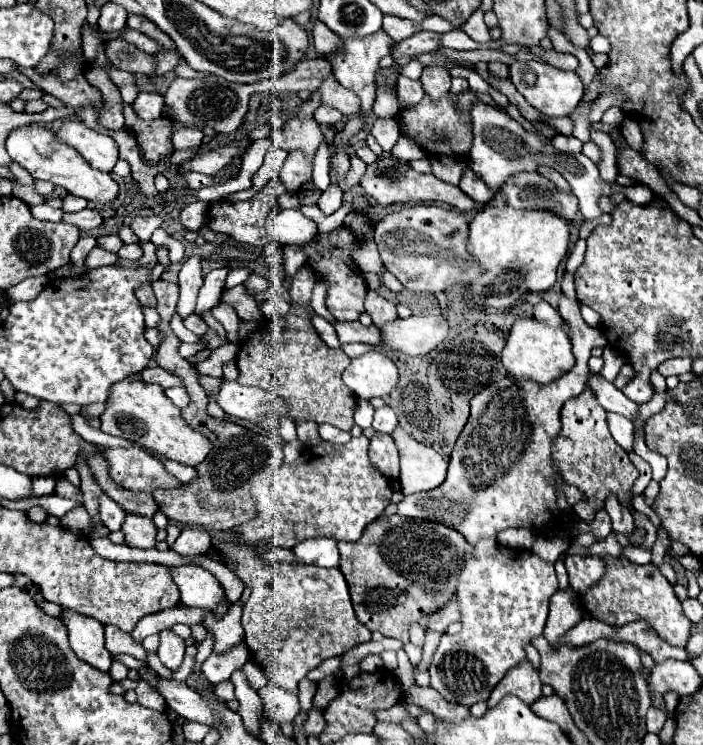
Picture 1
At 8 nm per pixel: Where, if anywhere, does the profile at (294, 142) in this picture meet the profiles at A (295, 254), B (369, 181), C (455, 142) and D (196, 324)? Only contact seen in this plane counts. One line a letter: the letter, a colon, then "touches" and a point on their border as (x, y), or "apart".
A: apart
B: apart
C: apart
D: apart

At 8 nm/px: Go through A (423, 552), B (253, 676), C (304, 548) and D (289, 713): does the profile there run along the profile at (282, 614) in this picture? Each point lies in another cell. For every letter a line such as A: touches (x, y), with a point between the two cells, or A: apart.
A: touches (351, 601)
B: touches (261, 667)
C: touches (314, 565)
D: touches (281, 686)

